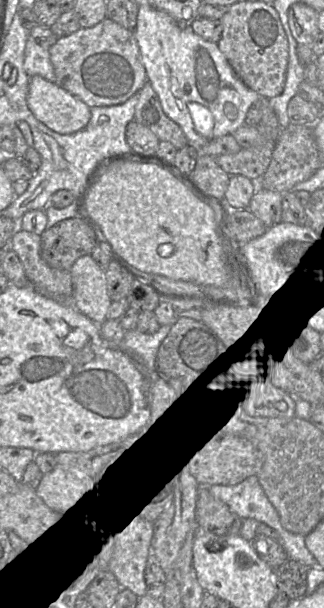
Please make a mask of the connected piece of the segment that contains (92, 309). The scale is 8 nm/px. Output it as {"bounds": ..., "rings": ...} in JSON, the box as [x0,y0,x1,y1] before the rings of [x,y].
{"bounds":[70,255,112,323],"rings":[[[85,255],[74,262],[70,274],[76,309],[94,323],[103,323],[112,303],[104,270],[91,255]]]}

